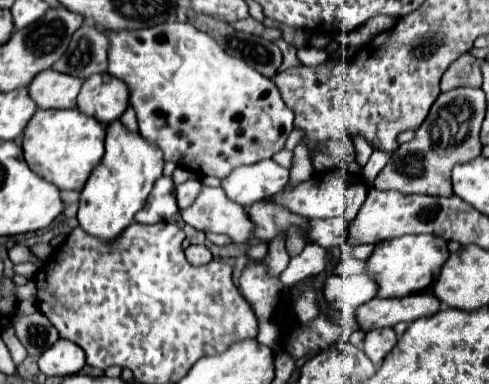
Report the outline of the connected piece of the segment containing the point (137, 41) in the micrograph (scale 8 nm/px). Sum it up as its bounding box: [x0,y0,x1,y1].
[105,22,295,178]

